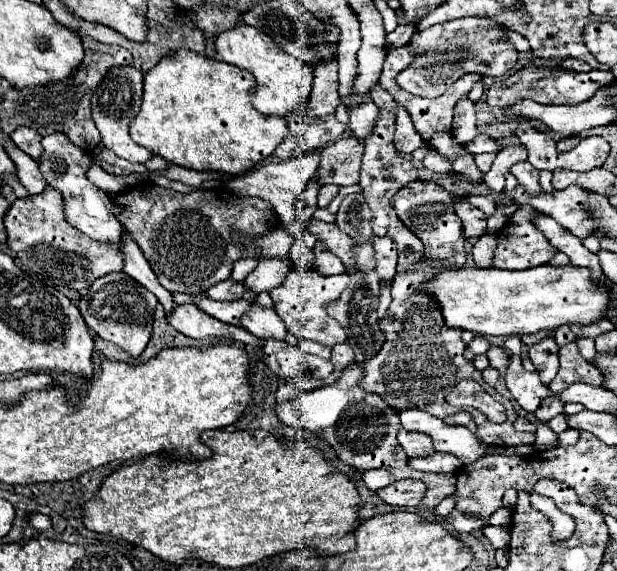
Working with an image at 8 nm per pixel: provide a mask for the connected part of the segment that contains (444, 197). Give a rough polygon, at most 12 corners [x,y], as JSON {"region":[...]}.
{"region":[[416,180],[392,198],[424,256],[462,268],[462,222],[448,190]]}

